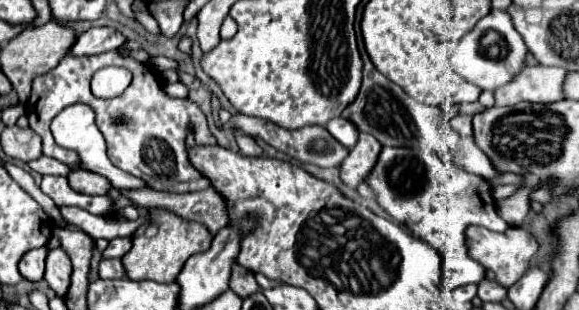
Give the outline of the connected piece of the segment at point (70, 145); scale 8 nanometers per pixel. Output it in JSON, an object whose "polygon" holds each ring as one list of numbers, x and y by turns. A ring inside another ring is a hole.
{"polygon":[[77,103,77,105,71,105,71,107,65,107,51,123,51,131,53,131,53,137,55,141,65,147,65,149,73,149,77,151,79,155,79,167,85,169,85,171,97,171,97,175,103,175,105,179,108,179,113,188,115,189,137,189,137,187,145,187,145,183,137,177,131,177,131,174,121,171,118,167,115,167,107,153,105,153,105,139,101,135,101,131,97,129,95,125,95,117,93,117,93,109,89,109,89,105,83,105,83,103]]}

